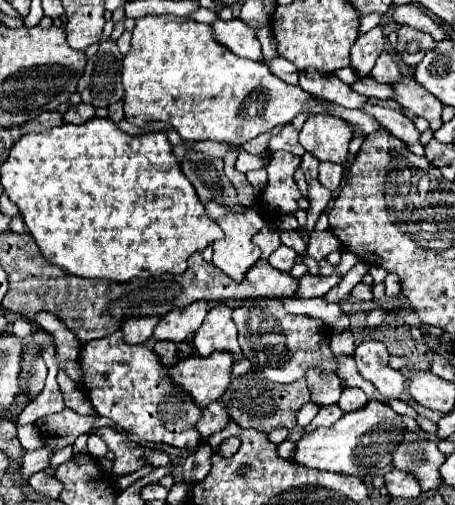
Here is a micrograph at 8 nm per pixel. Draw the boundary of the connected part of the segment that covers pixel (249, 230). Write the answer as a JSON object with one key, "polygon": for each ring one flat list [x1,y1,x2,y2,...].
{"polygon":[[210,200,206,204,206,212,212,220,216,220,216,224,220,224,222,232,224,232,224,240,218,240,212,248,214,248,214,264,224,272,228,274,234,282,240,282,244,280,248,268,252,268,252,264,256,264,256,260,260,258,260,248,256,244,252,244,252,236,264,226,264,220,258,212,254,210,248,210,246,214,232,214,228,208,216,204,214,200]]}

